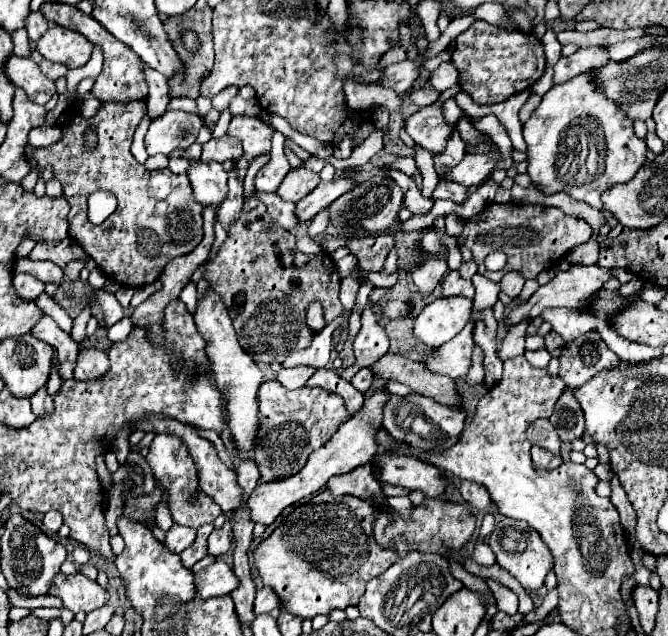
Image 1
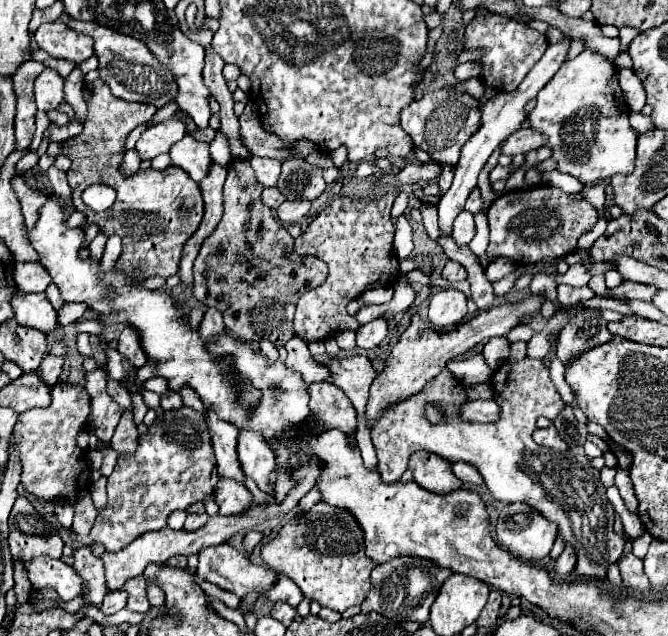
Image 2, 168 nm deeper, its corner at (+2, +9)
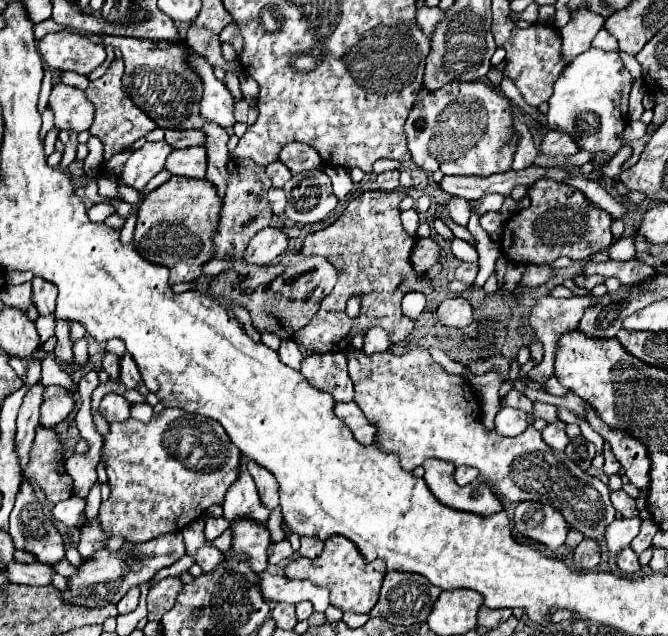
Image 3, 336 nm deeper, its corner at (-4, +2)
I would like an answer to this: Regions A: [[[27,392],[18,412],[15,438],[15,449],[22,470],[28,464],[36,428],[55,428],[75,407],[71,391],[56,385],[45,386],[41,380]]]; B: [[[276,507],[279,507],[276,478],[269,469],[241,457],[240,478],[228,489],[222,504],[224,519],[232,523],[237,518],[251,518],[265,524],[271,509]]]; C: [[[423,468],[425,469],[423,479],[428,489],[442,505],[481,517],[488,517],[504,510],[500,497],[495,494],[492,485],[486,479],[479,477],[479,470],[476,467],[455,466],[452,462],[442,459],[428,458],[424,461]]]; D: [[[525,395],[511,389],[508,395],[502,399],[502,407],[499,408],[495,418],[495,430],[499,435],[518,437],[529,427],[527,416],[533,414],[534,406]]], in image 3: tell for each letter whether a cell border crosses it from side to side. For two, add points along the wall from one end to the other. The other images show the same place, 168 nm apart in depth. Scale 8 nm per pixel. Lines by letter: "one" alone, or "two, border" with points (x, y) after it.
A: two, border (45, 386), (39, 411), (39, 425)
B: two, border (247, 461), (247, 472), (253, 480), (259, 500), (270, 510)
C: two, border (456, 466), (453, 478), (459, 484), (468, 484), (478, 477)
D: two, border (503, 407), (512, 406), (523, 410), (528, 415)

